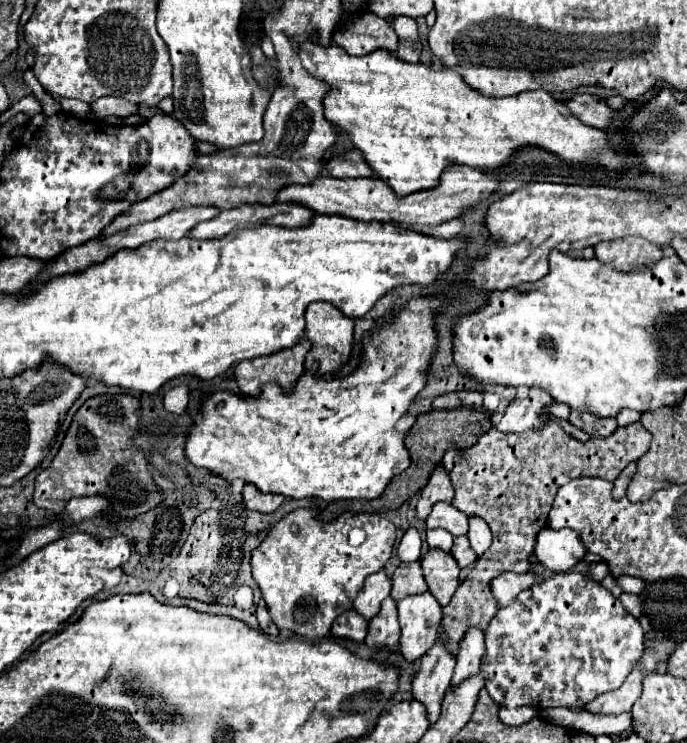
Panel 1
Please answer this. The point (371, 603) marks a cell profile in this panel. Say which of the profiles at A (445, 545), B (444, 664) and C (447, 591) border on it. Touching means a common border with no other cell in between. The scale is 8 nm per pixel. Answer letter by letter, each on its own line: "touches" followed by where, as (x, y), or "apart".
A: apart
B: apart
C: apart

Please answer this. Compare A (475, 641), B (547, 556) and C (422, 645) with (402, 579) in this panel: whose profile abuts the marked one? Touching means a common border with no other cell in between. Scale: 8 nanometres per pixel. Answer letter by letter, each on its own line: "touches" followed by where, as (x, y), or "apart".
A: apart
B: apart
C: touches (411, 595)

